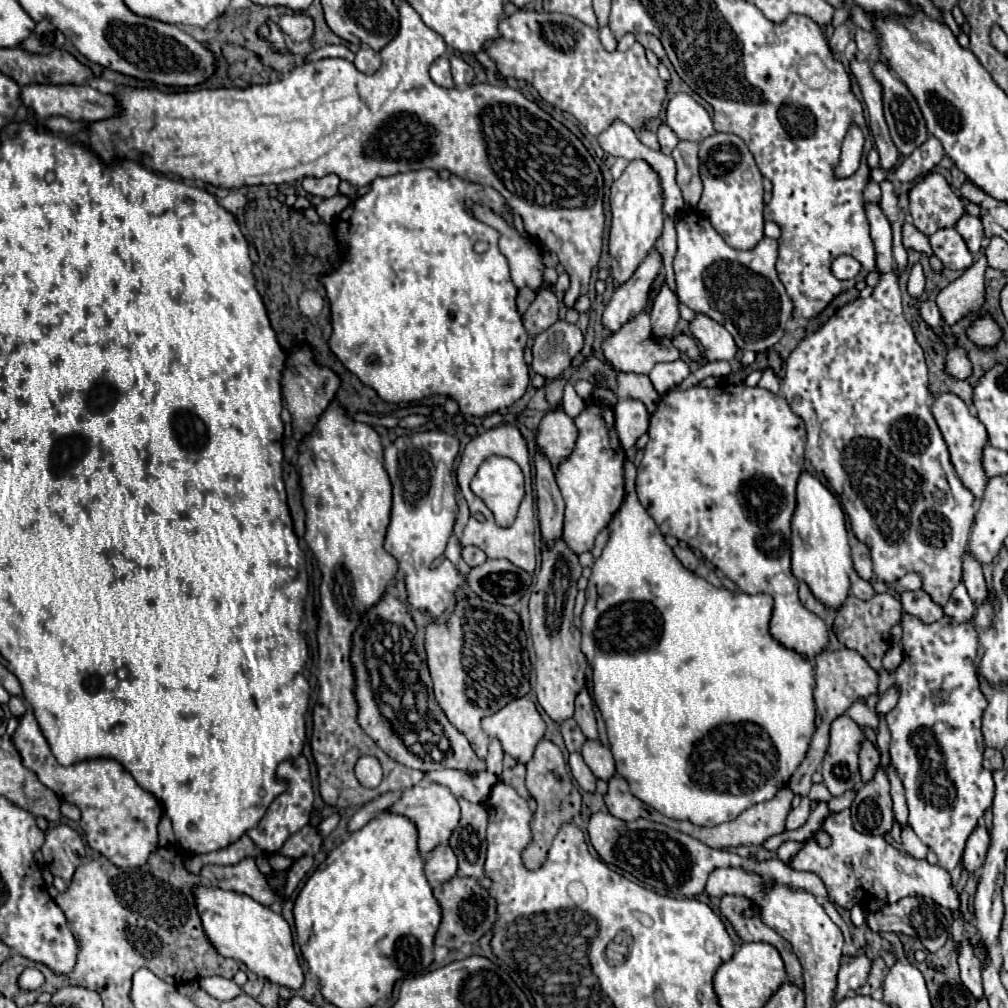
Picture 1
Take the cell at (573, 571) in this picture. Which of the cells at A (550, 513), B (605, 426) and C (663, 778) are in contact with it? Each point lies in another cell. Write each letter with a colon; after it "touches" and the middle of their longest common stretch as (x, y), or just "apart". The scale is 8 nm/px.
A: touches (553, 546)
B: touches (569, 547)
C: touches (581, 648)

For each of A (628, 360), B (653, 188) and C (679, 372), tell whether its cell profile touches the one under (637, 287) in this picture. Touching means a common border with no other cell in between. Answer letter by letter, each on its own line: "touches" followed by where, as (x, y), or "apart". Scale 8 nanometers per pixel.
A: touches (626, 323)
B: touches (637, 268)
C: apart

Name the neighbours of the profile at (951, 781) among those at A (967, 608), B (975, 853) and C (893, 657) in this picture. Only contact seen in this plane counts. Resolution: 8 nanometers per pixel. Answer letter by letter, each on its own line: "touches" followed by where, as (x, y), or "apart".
A: touches (956, 625)
B: touches (967, 839)
C: touches (900, 663)

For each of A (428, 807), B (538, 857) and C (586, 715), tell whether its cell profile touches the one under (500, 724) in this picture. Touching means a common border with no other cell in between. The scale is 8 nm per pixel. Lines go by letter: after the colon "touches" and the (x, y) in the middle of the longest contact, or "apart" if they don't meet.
A: apart
B: touches (534, 749)
C: apart

